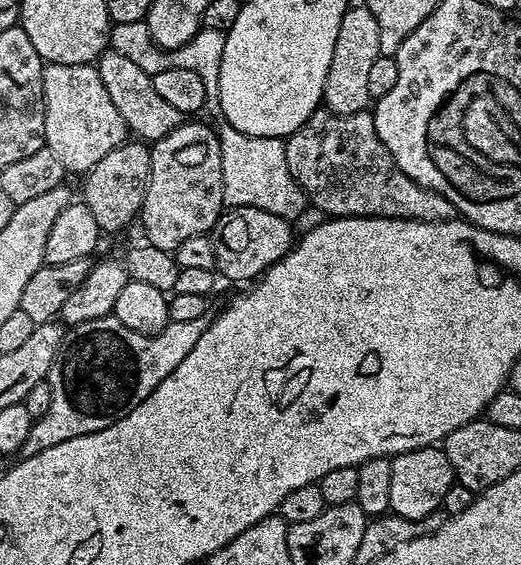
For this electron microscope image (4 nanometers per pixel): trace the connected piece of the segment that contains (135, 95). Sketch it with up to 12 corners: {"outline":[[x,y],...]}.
{"outline":[[108,49],[97,66],[136,140],[184,123],[129,57]]}

